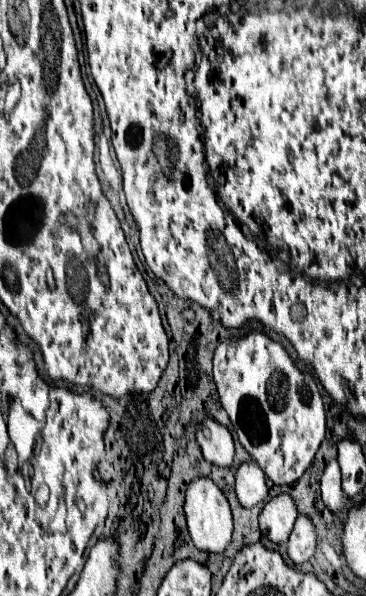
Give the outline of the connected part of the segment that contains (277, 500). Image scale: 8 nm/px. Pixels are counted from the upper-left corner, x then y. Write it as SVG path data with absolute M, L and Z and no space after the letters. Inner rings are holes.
M282 492L264 502L258 516L258 524L262 532L266 532L268 540L282 544L284 540L288 540L288 532L292 530L296 516L298 516L298 510L294 500Z

